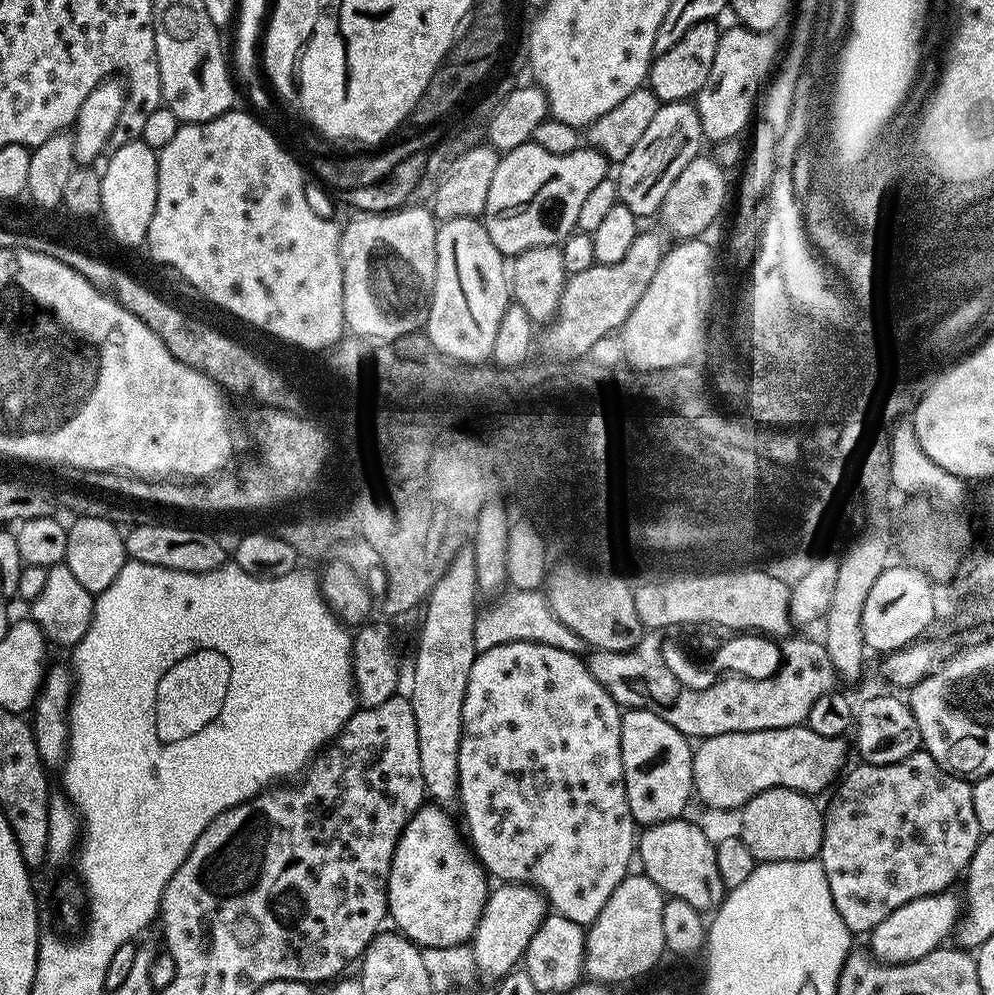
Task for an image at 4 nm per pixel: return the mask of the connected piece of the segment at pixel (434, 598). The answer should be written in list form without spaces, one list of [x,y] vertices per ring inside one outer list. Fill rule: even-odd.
[[[471,551],[456,556],[448,569],[435,577],[432,592],[423,605],[424,621],[420,624],[420,641],[416,644],[416,665],[412,668],[412,692],[414,723],[418,725],[418,763],[422,766],[422,778],[427,799],[431,803],[449,810],[457,807],[460,799],[458,778],[458,750],[462,738],[462,706],[466,702],[466,686],[470,682],[470,670],[478,655],[475,648],[475,620],[478,615],[476,596],[480,592],[476,558]]]

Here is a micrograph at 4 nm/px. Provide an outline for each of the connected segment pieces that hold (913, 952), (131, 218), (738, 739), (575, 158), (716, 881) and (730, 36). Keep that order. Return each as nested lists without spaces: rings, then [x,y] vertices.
[[[955,891],[939,892],[933,896],[923,896],[906,906],[898,906],[894,914],[882,918],[867,937],[867,947],[883,964],[905,964],[914,962],[926,954],[937,951],[945,943],[944,939],[955,933],[962,915],[962,900]]]
[[[132,140],[126,146],[116,148],[113,156],[107,157],[108,165],[102,168],[102,220],[108,223],[108,232],[120,244],[128,248],[136,248],[145,243],[150,230],[150,218],[154,218],[154,206],[158,198],[158,155],[157,149],[146,146],[144,141]]]
[[[804,724],[774,730],[705,736],[695,745],[692,754],[695,799],[700,799],[708,808],[739,810],[746,802],[750,802],[750,798],[771,788],[789,788],[809,794],[827,793],[849,763],[850,744],[846,741],[839,736],[814,734],[814,730]]]
[[[531,142],[503,153],[490,181],[490,194],[482,221],[490,241],[505,258],[515,258],[526,250],[538,246],[557,246],[577,231],[578,214],[587,196],[593,192],[592,184],[609,179],[610,161],[591,146],[575,148],[570,154],[550,154],[542,146]]]
[[[688,818],[647,825],[638,836],[638,864],[644,867],[641,868],[643,875],[652,879],[665,897],[690,902],[690,906],[694,906],[694,910],[701,914],[719,908],[726,895],[718,872],[713,837],[708,837],[698,825],[691,824]]]
[[[725,27],[721,31],[718,50],[714,54],[714,66],[710,66],[710,78],[706,78],[706,86],[702,86],[702,90],[694,97],[704,139],[708,142],[734,140],[741,135],[739,132],[747,126],[752,107],[757,107],[758,97],[778,60],[775,35],[772,32],[735,27]]]

